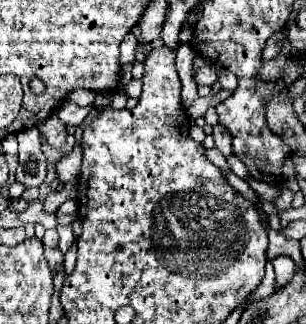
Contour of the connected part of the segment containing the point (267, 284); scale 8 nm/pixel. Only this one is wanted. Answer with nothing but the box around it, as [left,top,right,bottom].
[244,261,276,307]

